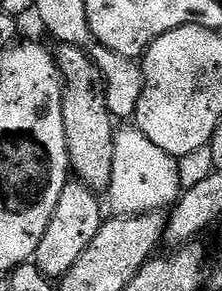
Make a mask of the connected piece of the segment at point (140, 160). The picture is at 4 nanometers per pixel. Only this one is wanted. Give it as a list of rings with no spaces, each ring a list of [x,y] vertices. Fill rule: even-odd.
[[[130,128],[130,130],[116,129],[115,143],[113,144],[113,176],[111,177],[111,186],[105,192],[106,197],[111,197],[110,213],[115,216],[132,218],[135,214],[159,212],[164,208],[174,206],[181,193],[178,164],[180,163],[175,156],[162,151],[140,130],[136,128]]]

